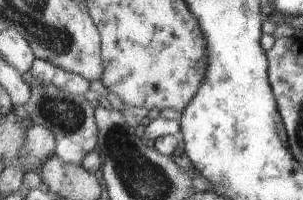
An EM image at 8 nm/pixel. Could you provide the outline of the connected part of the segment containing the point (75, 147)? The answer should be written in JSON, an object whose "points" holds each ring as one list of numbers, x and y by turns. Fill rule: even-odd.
{"points":[[29,71,24,74,24,80,30,88,31,98,26,102,24,108,33,125,41,125,48,128,55,137,55,155,64,160,66,164,82,166,84,158,90,152,97,149,98,130,94,119,94,108,86,97,64,94,54,84,40,84]]}

